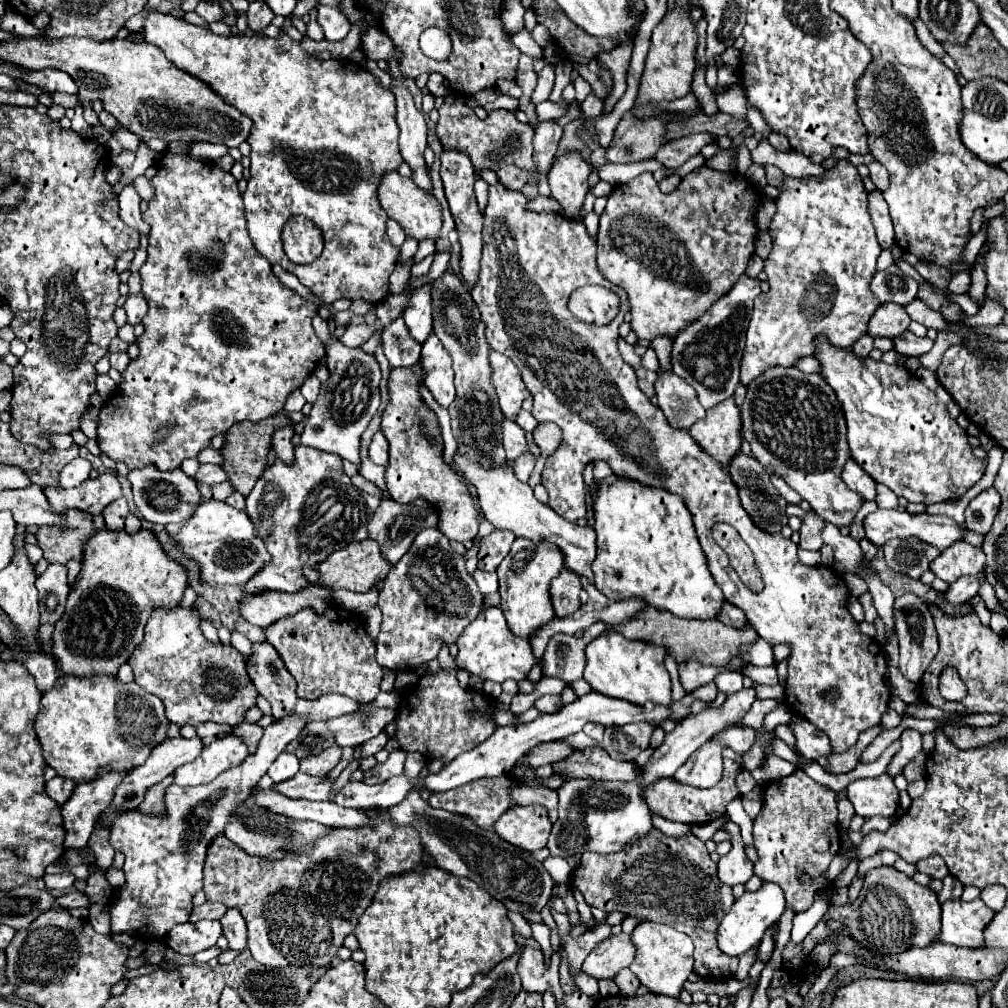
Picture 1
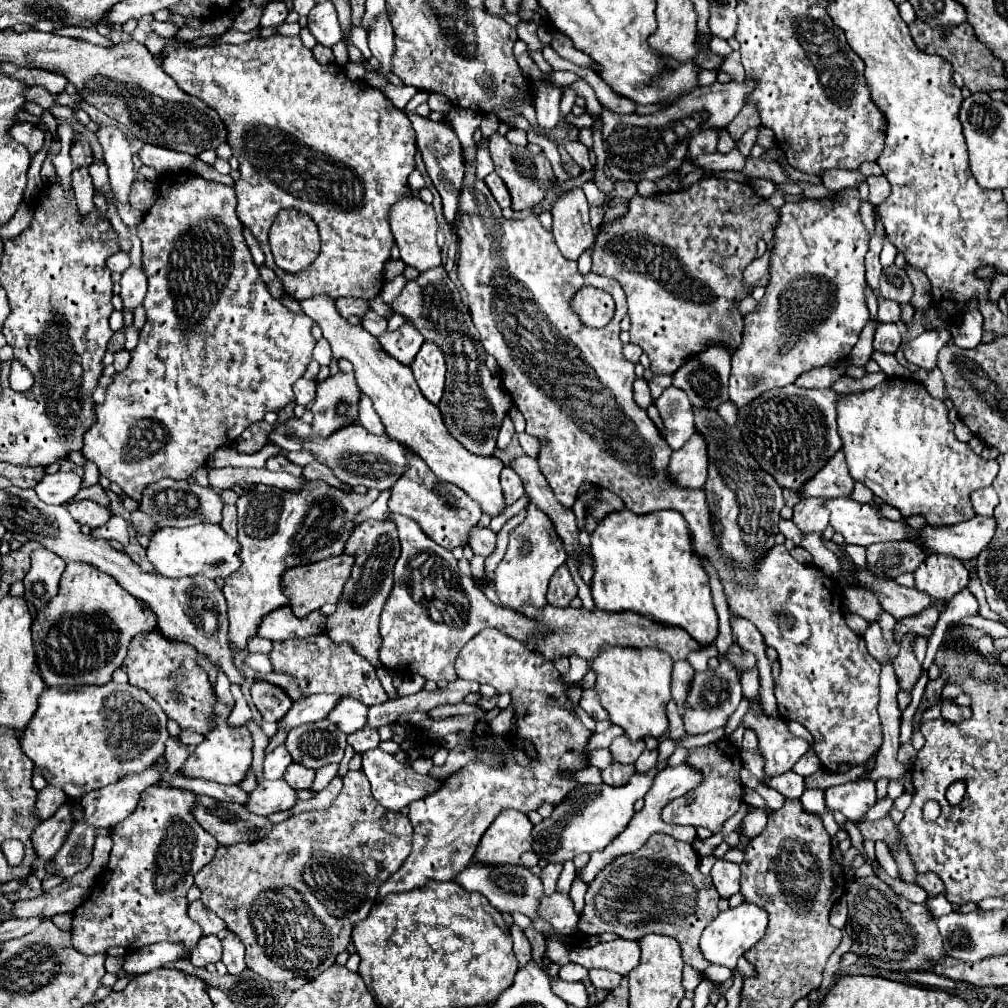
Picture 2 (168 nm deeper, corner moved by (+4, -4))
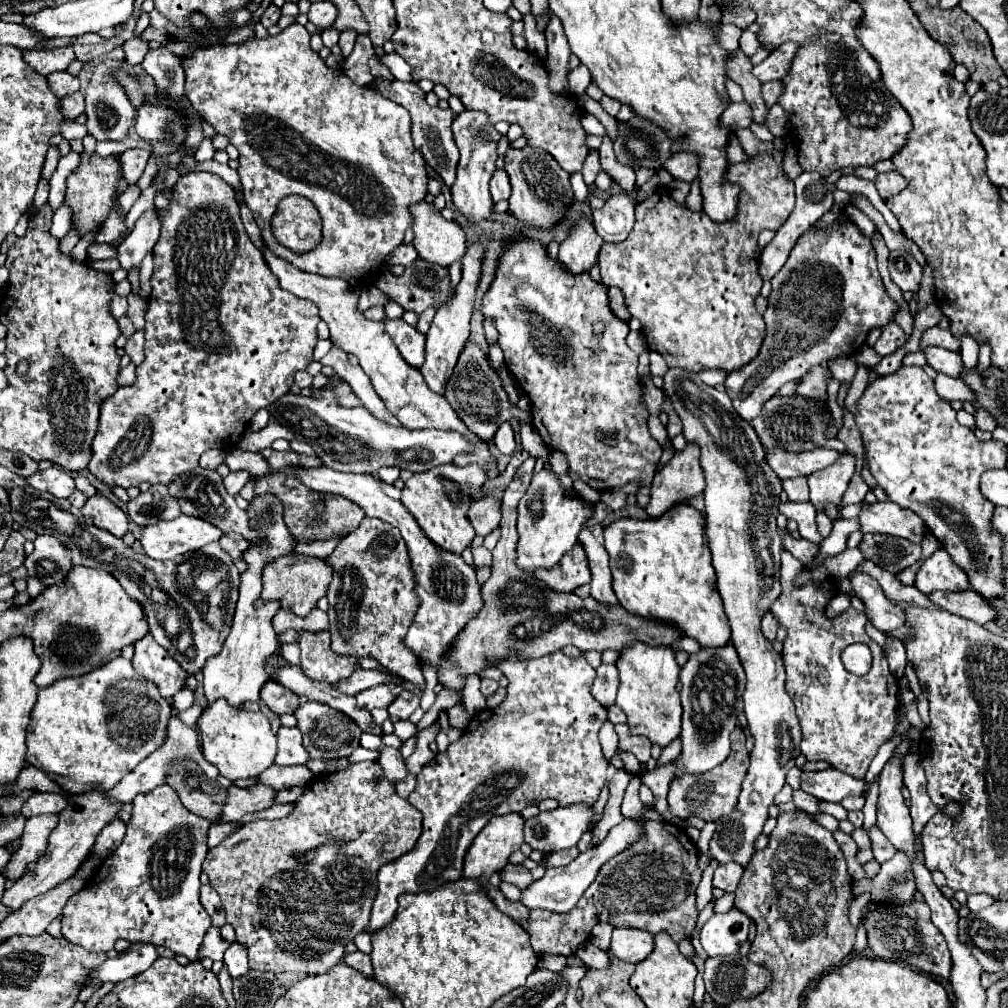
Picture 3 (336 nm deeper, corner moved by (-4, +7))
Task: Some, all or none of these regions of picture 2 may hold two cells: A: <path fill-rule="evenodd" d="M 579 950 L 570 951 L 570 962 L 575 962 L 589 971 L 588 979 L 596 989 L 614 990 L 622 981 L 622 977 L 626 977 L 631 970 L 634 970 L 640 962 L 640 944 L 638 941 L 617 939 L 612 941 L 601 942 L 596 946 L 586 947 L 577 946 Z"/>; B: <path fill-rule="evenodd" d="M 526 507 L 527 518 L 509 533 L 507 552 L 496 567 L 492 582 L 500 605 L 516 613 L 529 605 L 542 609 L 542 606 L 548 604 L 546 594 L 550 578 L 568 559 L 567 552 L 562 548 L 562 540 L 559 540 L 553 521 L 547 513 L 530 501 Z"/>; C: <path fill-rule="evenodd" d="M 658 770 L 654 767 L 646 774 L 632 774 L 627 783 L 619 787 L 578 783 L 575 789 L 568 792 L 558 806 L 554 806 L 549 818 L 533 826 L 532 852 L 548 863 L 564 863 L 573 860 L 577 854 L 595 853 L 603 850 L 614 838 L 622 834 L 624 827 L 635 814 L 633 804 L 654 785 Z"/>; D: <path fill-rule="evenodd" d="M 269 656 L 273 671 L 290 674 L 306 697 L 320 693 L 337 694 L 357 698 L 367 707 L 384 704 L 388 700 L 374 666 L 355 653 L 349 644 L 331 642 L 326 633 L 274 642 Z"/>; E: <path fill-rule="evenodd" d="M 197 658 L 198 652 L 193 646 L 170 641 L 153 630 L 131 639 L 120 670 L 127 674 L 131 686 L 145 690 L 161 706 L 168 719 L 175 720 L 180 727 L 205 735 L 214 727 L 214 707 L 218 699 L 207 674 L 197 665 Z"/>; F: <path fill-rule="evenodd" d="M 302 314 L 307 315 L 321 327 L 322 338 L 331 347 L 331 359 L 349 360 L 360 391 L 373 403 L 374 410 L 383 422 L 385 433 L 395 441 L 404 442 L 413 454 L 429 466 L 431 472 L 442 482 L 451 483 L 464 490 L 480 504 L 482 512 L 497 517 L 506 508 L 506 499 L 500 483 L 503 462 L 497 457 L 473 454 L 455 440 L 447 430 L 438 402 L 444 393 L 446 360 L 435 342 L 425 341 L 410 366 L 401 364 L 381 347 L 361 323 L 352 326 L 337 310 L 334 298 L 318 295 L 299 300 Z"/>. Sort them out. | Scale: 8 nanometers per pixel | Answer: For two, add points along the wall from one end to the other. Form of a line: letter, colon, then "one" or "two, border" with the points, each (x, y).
A: two, border (588, 970), (591, 968), (604, 968), (615, 971), (622, 976)
B: one
C: one
D: one
E: one
F: two, border (410, 366), (410, 371), (420, 391), (432, 403), (437, 405)

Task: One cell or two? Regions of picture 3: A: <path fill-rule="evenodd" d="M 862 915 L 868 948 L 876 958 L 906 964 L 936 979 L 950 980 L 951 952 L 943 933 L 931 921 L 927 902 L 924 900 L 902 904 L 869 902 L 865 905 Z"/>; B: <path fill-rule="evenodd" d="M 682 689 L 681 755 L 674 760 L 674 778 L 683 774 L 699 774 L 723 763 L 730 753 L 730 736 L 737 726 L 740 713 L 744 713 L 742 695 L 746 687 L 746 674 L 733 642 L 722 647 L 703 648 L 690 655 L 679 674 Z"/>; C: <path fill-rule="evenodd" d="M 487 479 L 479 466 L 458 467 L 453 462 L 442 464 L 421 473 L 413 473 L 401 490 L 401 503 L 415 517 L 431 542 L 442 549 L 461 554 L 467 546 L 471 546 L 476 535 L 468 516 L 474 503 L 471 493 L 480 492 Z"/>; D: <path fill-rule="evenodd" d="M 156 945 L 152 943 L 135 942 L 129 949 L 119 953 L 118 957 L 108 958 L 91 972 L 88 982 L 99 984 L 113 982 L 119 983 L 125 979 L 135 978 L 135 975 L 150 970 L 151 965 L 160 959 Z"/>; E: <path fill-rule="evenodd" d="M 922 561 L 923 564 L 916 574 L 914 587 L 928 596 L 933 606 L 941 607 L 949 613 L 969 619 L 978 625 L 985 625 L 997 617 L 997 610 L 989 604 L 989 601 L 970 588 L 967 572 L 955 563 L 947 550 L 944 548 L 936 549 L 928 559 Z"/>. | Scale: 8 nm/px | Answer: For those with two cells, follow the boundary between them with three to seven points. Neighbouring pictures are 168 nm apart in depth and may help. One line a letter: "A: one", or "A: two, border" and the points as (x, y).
A: one
B: one
C: one
D: one
E: two, border (969, 588), (956, 591), (933, 590), (928, 596)

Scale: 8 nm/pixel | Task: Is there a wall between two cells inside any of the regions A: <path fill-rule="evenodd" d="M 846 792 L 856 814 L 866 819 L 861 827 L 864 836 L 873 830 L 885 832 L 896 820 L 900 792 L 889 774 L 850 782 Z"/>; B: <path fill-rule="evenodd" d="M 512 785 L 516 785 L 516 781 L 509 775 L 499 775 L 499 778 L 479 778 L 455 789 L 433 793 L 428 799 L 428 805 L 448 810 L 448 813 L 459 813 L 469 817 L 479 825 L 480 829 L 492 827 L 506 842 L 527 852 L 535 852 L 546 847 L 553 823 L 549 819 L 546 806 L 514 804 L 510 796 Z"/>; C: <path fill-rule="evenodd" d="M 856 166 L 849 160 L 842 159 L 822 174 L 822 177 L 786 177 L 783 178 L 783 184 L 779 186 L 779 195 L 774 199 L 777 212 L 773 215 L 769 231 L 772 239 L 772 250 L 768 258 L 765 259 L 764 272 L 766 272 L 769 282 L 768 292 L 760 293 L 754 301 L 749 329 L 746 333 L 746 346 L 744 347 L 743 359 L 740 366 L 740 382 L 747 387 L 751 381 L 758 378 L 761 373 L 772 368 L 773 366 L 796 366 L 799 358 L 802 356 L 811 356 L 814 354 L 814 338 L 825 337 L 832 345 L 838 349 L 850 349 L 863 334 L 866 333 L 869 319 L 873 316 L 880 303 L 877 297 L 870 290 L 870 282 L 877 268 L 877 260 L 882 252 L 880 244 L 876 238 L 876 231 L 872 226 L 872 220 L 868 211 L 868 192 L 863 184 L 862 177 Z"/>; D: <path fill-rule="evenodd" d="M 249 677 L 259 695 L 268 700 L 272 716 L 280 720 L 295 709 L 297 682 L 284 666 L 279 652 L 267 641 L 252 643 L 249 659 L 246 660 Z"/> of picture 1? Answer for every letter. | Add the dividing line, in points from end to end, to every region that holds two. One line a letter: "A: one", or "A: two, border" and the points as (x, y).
A: two, border (894, 815), (884, 816), (877, 813), (866, 819)
B: two, border (514, 804), (494, 822), (492, 827)
C: one
D: one

